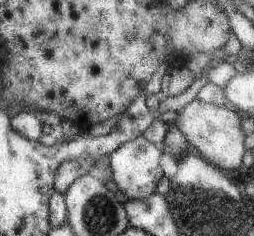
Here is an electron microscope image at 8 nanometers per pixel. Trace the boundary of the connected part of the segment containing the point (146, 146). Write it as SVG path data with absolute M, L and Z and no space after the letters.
M144 136L124 142L109 154L112 181L127 198L142 200L150 196L163 176L158 164L160 155Z

